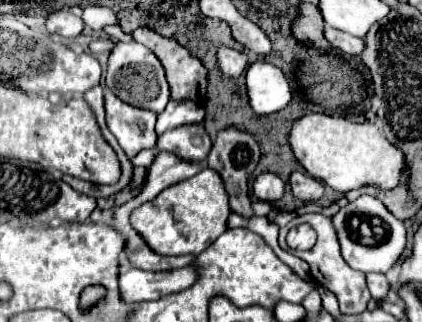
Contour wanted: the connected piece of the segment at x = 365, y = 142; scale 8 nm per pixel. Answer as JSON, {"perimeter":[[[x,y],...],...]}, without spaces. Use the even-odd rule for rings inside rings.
{"perimeter":[[[307,114],[293,124],[289,142],[297,162],[309,176],[323,180],[337,192],[349,192],[363,186],[395,188],[405,170],[403,152],[391,144],[373,124],[357,124],[341,116]]]}

